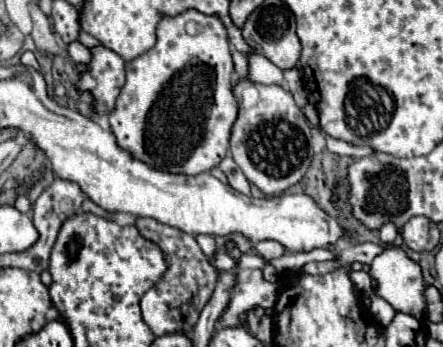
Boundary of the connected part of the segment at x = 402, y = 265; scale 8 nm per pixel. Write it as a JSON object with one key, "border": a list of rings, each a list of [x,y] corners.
{"border":[[[385,249],[381,255],[375,257],[371,263],[371,275],[377,279],[379,287],[377,293],[395,309],[413,315],[415,319],[423,321],[425,309],[427,309],[427,299],[425,299],[425,283],[421,275],[419,263],[415,263],[403,249]]]}

